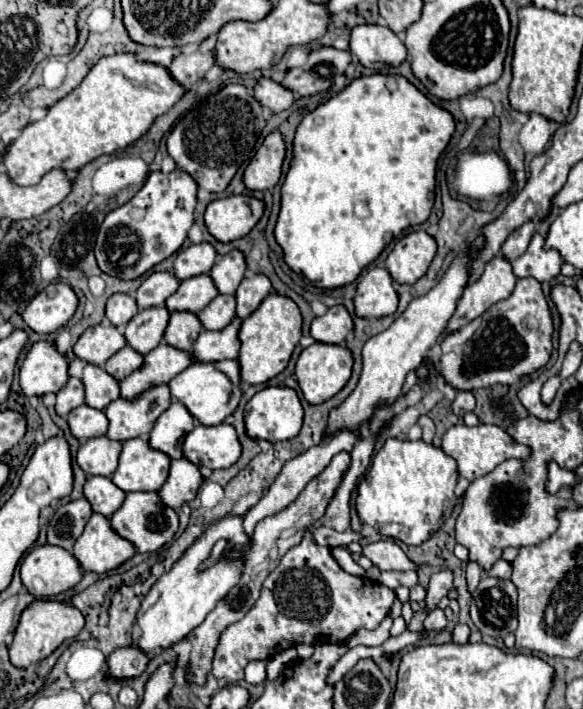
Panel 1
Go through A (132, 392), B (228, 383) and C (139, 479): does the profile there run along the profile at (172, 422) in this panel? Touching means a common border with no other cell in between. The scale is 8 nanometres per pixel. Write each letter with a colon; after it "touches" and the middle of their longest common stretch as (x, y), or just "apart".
A: apart
B: touches (186, 409)
C: touches (157, 450)

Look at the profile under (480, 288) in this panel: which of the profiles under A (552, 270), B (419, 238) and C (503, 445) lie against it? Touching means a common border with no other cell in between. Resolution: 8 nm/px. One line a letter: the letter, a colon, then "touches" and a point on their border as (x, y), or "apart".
A: touches (513, 271)
B: apart
C: apart

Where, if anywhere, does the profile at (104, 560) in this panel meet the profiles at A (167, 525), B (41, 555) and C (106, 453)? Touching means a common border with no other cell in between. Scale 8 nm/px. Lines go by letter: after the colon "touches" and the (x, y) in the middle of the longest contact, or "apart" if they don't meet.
A: touches (121, 537)
B: touches (77, 561)
C: apart

